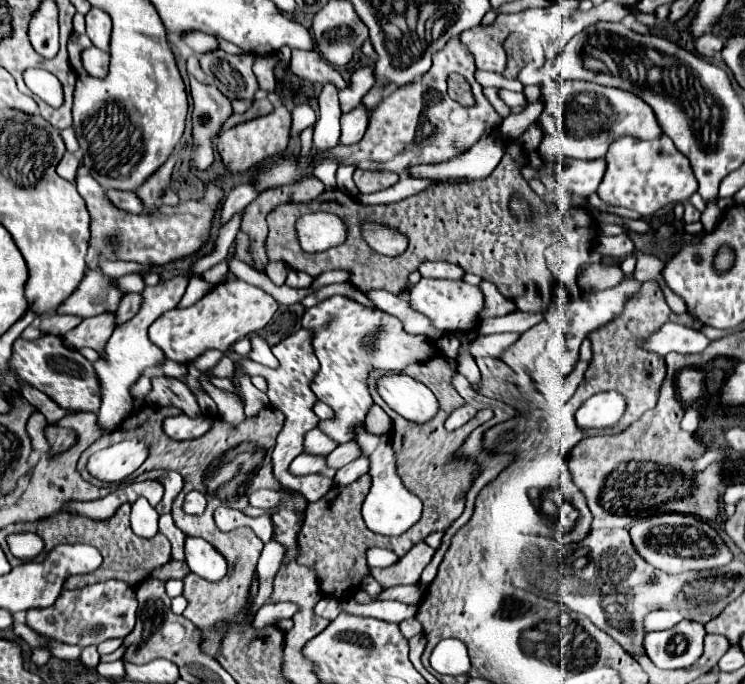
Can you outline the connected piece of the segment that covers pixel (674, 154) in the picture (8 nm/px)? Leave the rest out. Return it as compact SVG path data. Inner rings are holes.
M667 135L655 141L621 137L609 147L605 159L607 173L597 189L597 195L609 205L635 209L649 215L665 207L667 203L685 203L697 191L697 181L693 177L689 159L681 151L677 151L677 147Z

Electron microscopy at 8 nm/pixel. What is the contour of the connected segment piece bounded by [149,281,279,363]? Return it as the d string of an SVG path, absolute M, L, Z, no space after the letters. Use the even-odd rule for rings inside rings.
M245 281L221 283L195 305L187 309L165 311L149 327L149 339L163 349L167 359L173 359L177 363L191 363L209 349L219 349L223 353L229 351L239 339L263 329L277 309L279 303L255 285L249 285Z

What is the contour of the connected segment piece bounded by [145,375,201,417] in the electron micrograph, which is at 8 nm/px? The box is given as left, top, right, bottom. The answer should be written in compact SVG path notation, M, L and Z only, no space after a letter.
M165 375L151 377L151 391L147 393L145 403L159 405L159 407L173 405L189 417L199 417L201 415L197 399L191 393L191 389L183 381L173 379L173 377L165 377Z

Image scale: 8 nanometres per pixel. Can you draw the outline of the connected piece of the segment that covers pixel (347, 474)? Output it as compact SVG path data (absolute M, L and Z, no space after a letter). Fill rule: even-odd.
M361 453L355 461L347 463L345 467L341 467L341 469L337 471L335 483L337 483L337 485L349 485L349 483L357 481L359 477L363 477L365 473L369 473L369 457L365 457L365 455Z

